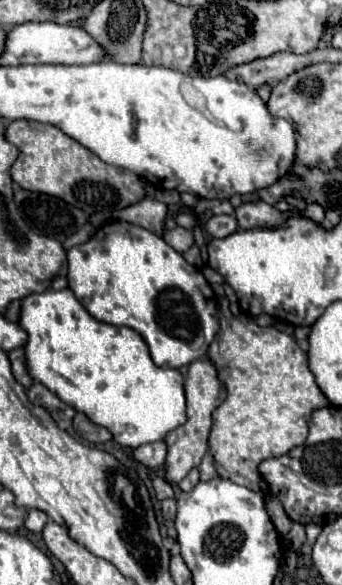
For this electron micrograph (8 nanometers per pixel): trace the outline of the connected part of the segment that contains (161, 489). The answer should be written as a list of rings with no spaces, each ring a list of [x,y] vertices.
[[[157,477],[152,484],[158,500],[174,497],[172,485],[165,478]]]

